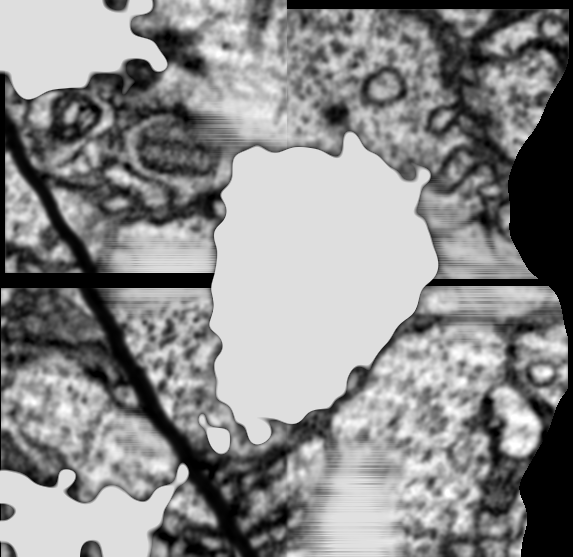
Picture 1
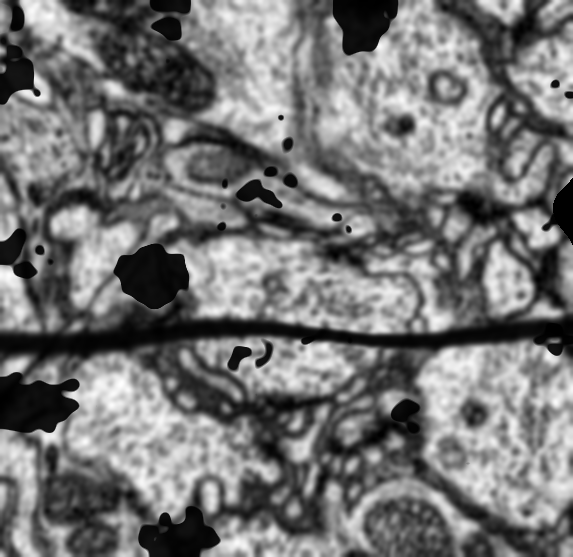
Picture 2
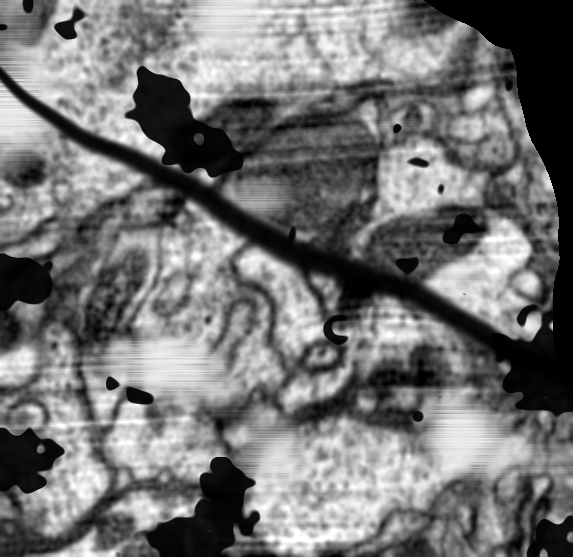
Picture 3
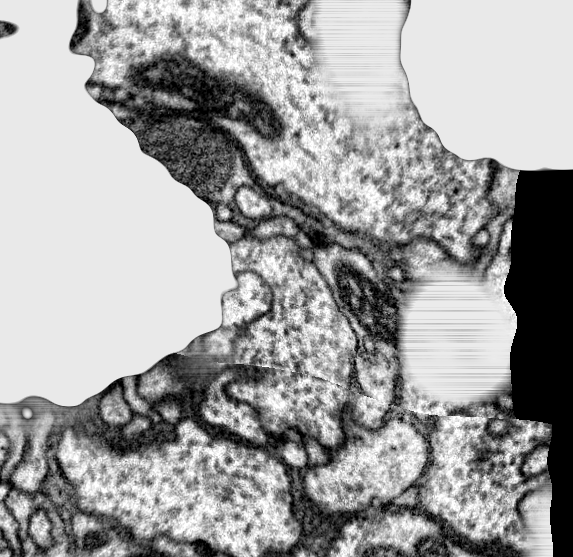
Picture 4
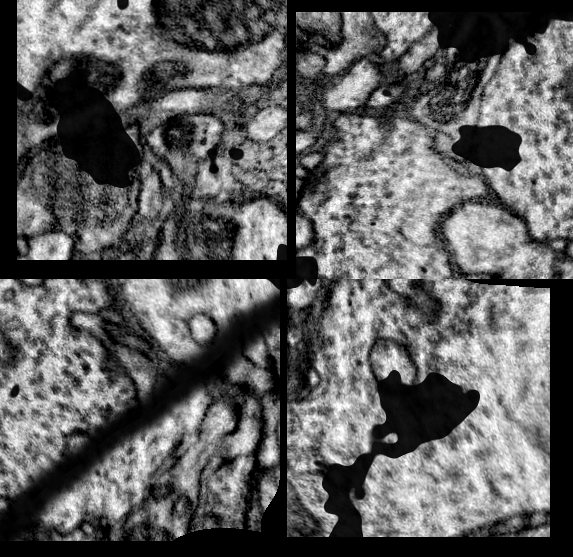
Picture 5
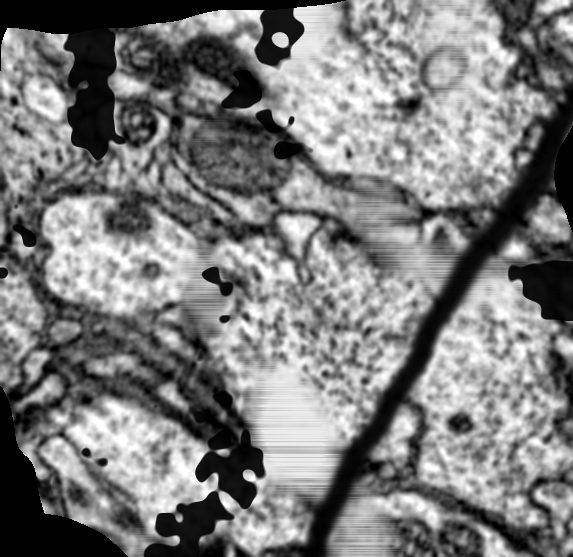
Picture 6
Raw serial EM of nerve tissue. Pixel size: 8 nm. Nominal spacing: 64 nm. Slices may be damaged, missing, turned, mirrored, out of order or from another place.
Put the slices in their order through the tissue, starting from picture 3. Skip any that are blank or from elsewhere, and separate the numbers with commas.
3, 4, 5, 6, 1, 2

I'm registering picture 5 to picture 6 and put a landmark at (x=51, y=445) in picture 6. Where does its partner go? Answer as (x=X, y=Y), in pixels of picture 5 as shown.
(x=225, y=419)

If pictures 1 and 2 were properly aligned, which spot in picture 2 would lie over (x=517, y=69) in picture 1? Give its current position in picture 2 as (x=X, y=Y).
(x=560, y=49)

